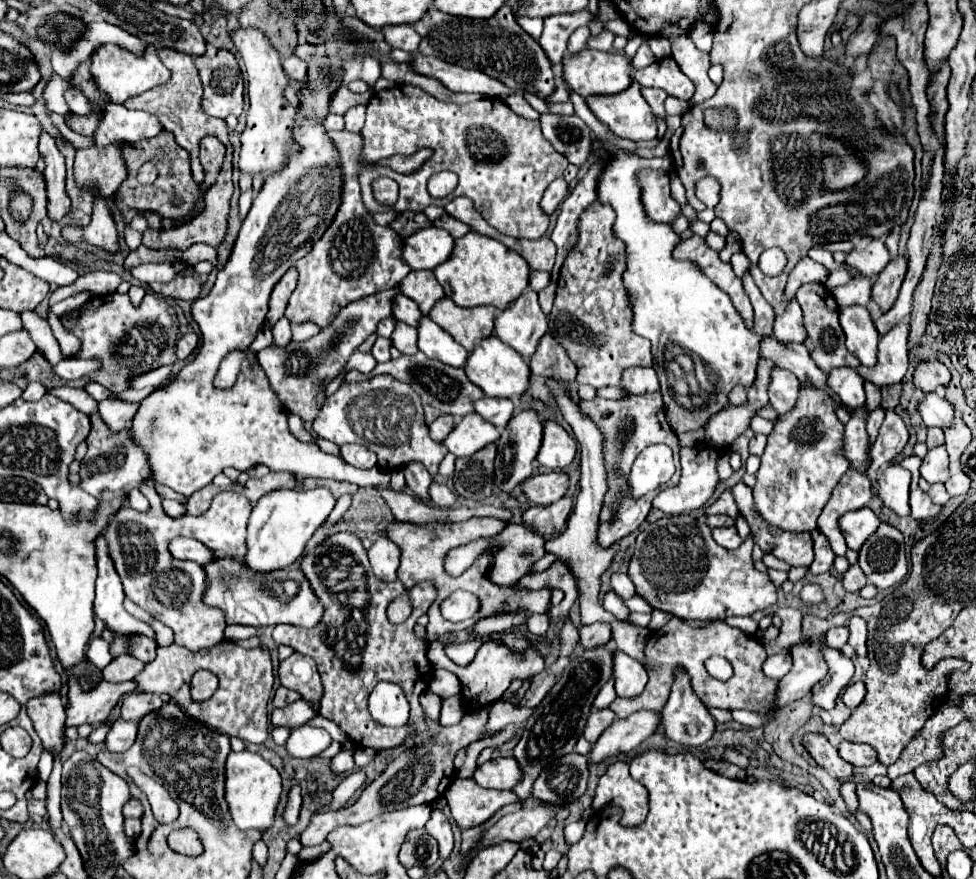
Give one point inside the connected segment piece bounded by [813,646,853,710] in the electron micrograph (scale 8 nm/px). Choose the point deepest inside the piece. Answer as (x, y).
(825, 693)

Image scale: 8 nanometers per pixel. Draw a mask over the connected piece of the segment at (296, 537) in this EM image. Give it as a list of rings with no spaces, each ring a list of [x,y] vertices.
[[[327,488],[313,490],[273,490],[261,496],[253,508],[247,526],[247,556],[245,566],[257,572],[281,570],[301,558],[305,542],[313,532],[325,524],[331,510],[335,508],[335,496]]]

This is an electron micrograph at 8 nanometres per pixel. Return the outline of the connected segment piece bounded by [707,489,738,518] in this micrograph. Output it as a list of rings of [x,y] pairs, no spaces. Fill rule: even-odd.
[[[729,489],[721,494],[721,498],[713,506],[707,508],[707,514],[721,514],[721,512],[725,512],[725,514],[729,514],[733,518],[737,516],[738,509]]]

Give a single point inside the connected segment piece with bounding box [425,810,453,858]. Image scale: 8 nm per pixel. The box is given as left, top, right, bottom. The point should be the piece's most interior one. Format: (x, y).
(438, 827)

